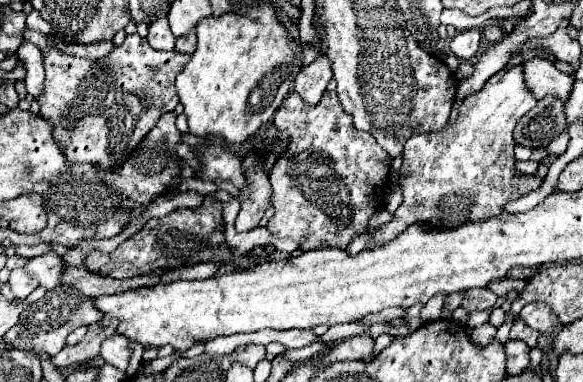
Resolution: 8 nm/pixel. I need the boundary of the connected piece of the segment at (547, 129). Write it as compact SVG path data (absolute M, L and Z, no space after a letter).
M544 97L536 103L528 115L524 115L516 129L514 141L526 147L540 147L556 139L564 131L564 101L556 97Z

